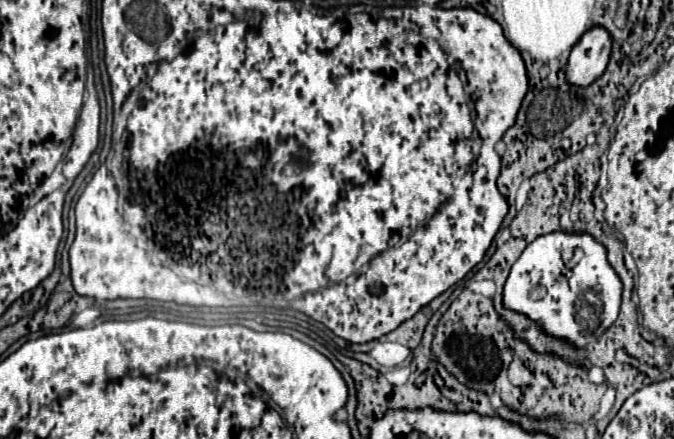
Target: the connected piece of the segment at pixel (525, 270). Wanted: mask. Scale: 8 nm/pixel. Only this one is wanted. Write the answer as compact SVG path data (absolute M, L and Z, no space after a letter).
M553 231L529 243L515 261L505 283L503 305L539 321L549 335L565 337L577 347L585 347L615 323L621 293L623 283L607 261L605 245L585 231Z

